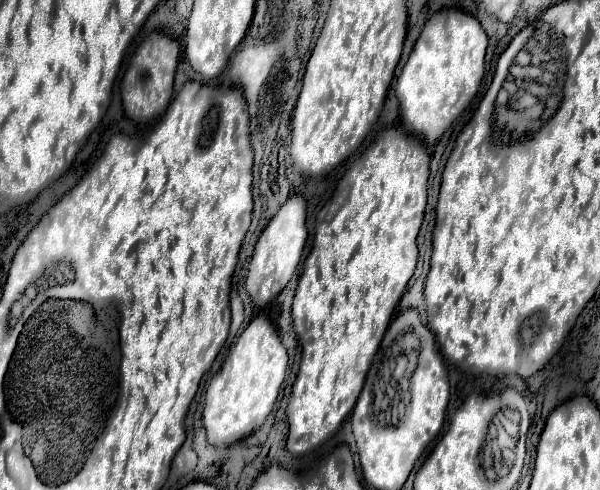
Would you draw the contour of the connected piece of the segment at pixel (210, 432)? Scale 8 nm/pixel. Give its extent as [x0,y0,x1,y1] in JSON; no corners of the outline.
[203,317,287,447]

